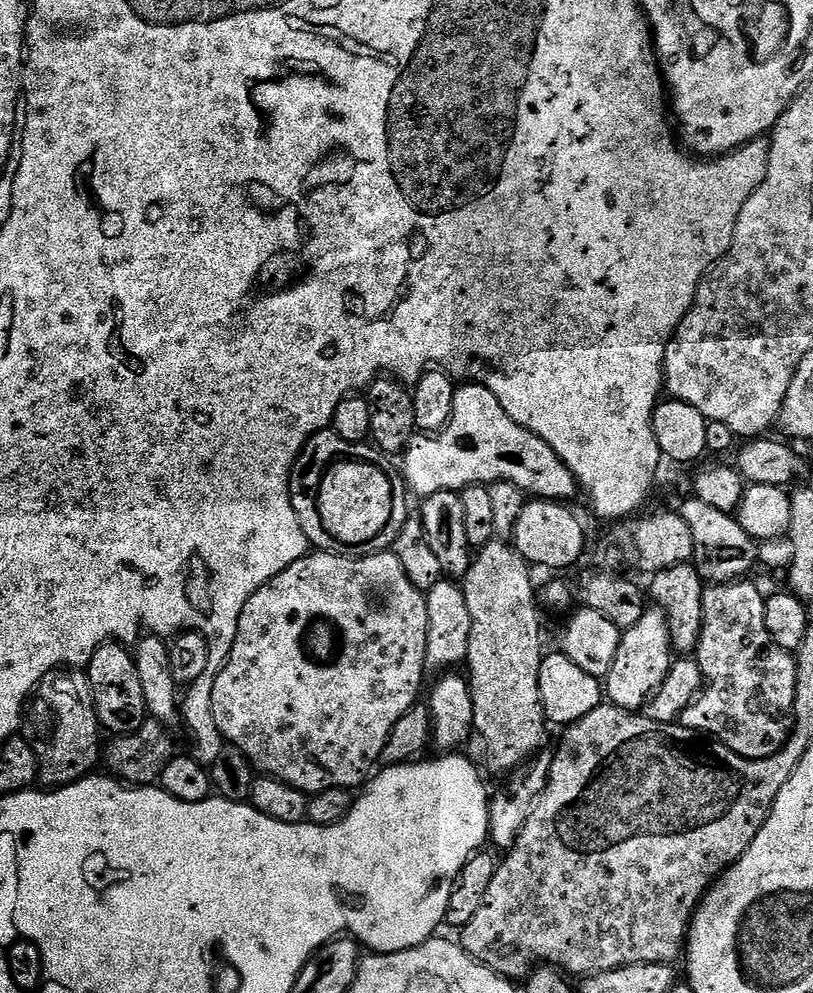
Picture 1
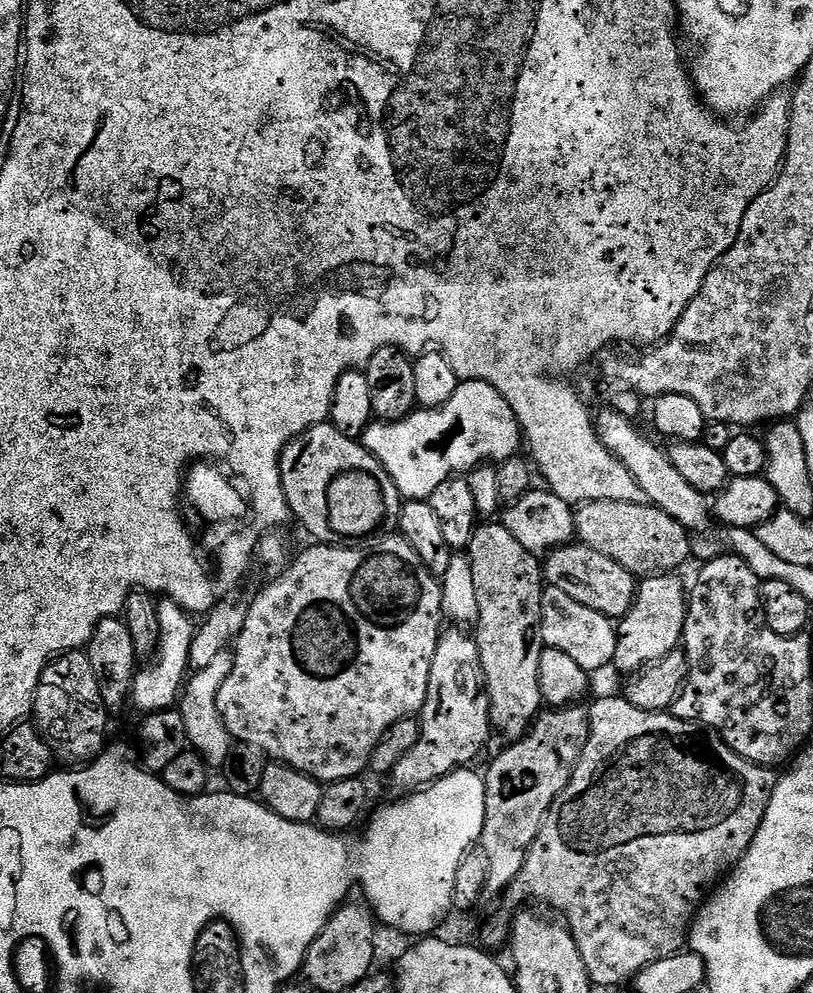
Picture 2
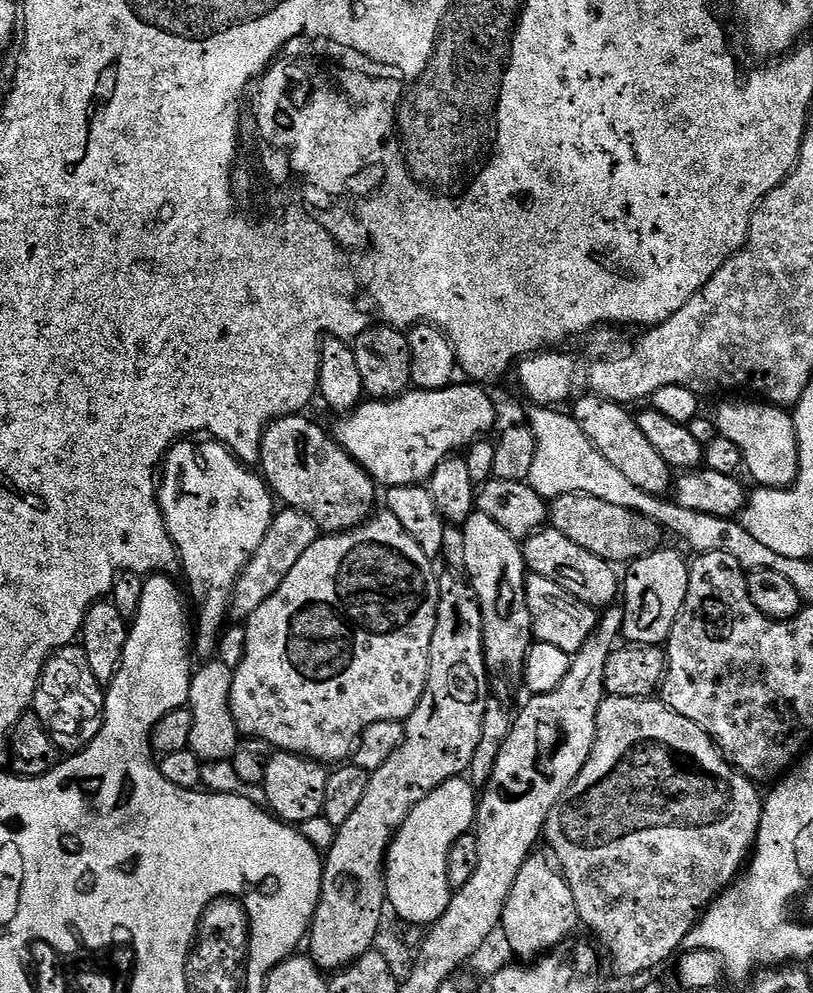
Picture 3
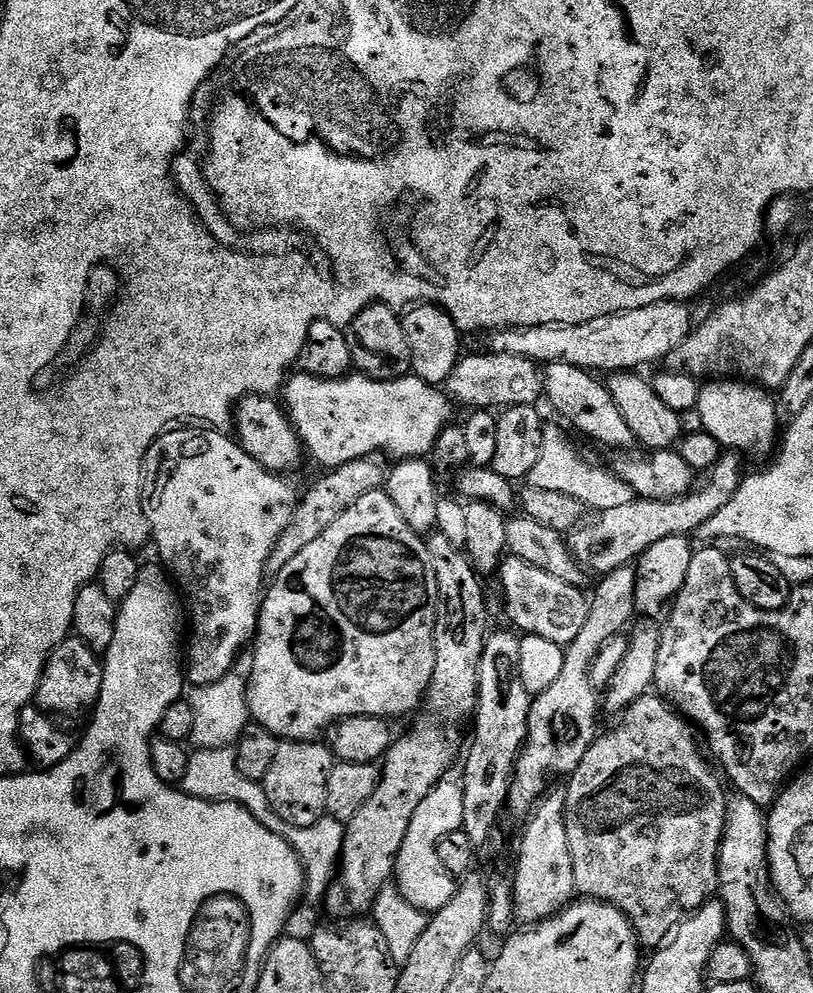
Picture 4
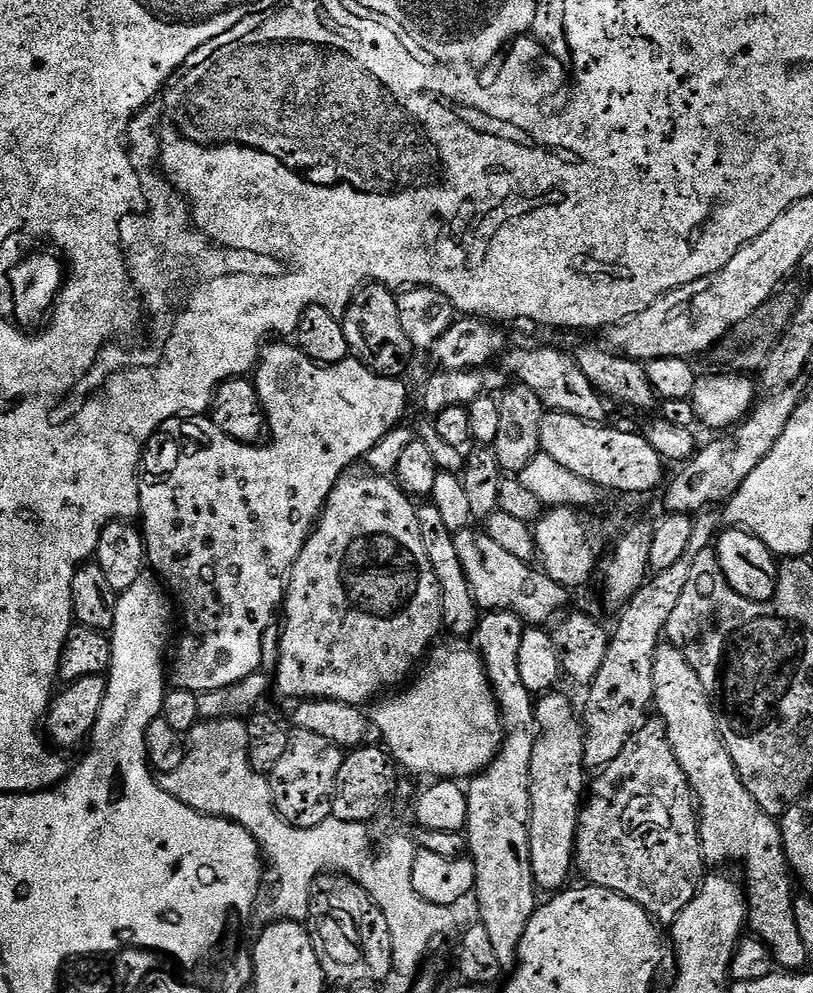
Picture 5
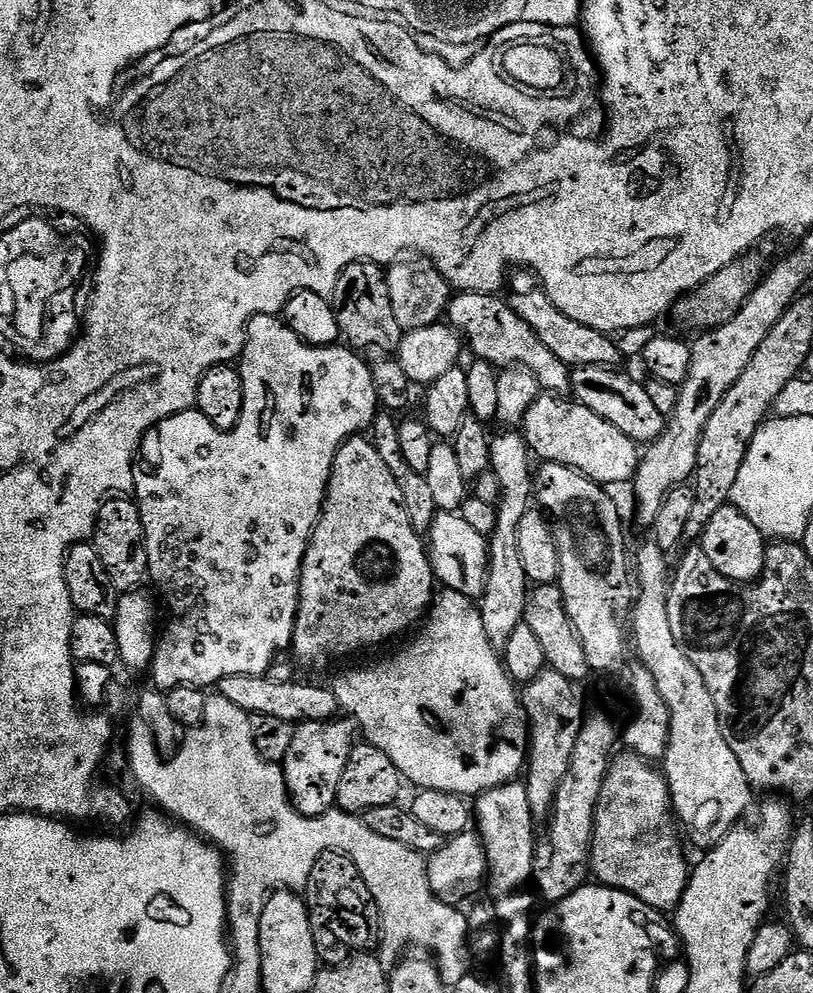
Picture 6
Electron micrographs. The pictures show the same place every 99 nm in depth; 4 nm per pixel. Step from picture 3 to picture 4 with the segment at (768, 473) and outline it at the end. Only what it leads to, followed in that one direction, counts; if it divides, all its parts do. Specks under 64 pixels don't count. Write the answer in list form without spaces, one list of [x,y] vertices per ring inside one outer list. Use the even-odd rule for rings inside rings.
[[[714,380],[701,387],[695,408],[702,414],[704,431],[718,441],[721,449],[735,450],[745,457],[773,455],[778,444],[782,417],[769,389],[760,388],[757,384],[746,384],[742,380]]]

